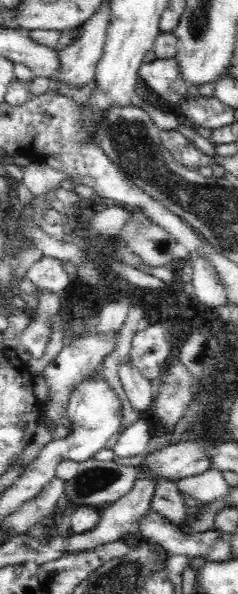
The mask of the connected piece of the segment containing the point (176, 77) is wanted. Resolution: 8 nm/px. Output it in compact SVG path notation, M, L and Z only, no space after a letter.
M157 57L150 62L140 63L138 74L144 83L170 104L178 104L188 92L180 71L180 64L174 57Z

